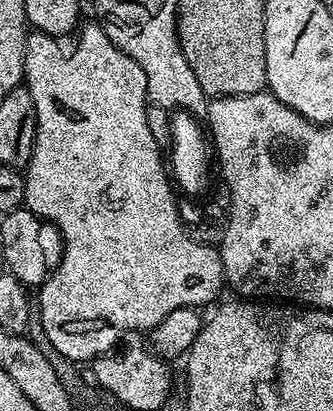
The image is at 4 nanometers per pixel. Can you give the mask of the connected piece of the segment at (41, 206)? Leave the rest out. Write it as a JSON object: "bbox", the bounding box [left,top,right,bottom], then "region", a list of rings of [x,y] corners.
{"bbox":[23,24,224,364],"region":[[[98,24],[78,27],[74,36],[52,36],[38,32],[28,33],[25,44],[25,64],[23,65],[23,77],[27,90],[33,96],[35,105],[35,147],[25,167],[25,206],[32,210],[44,223],[53,225],[59,229],[63,237],[63,255],[59,263],[54,263],[53,269],[48,273],[43,285],[38,287],[39,302],[37,298],[37,321],[43,325],[45,336],[49,336],[49,344],[61,352],[70,362],[87,364],[96,356],[104,353],[105,347],[95,342],[95,333],[98,330],[145,330],[151,332],[174,309],[187,307],[202,308],[206,302],[211,302],[219,294],[219,289],[224,289],[223,261],[218,249],[211,244],[194,242],[190,236],[188,227],[179,218],[179,202],[175,198],[172,179],[169,177],[168,167],[164,159],[155,158],[157,147],[153,140],[153,132],[149,132],[147,123],[147,85],[145,84],[145,72],[141,72],[141,64],[105,36],[103,27]]]}

